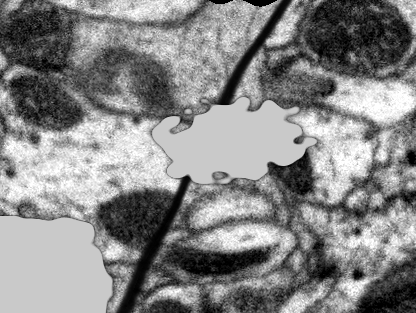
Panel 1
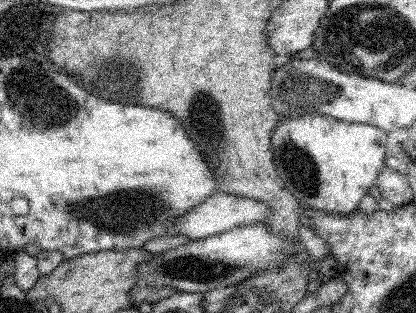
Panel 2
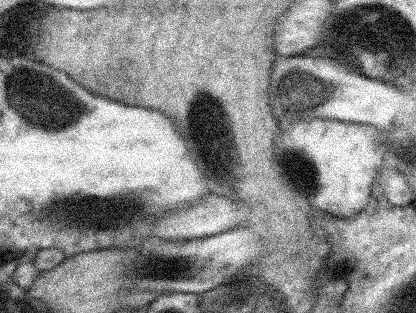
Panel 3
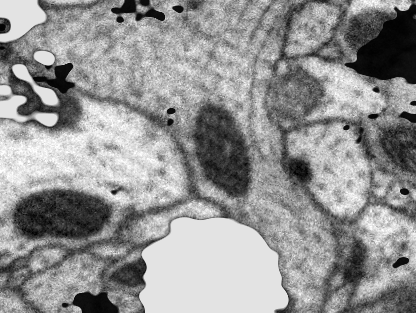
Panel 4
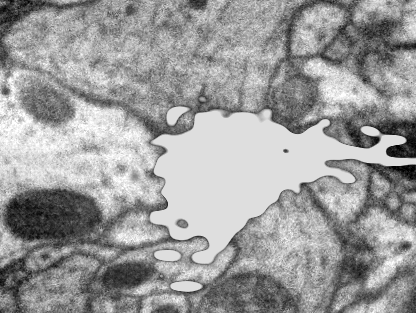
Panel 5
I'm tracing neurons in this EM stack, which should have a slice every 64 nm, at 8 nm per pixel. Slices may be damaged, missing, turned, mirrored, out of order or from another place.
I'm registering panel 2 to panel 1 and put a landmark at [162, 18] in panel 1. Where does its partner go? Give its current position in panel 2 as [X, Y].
[154, 13]

